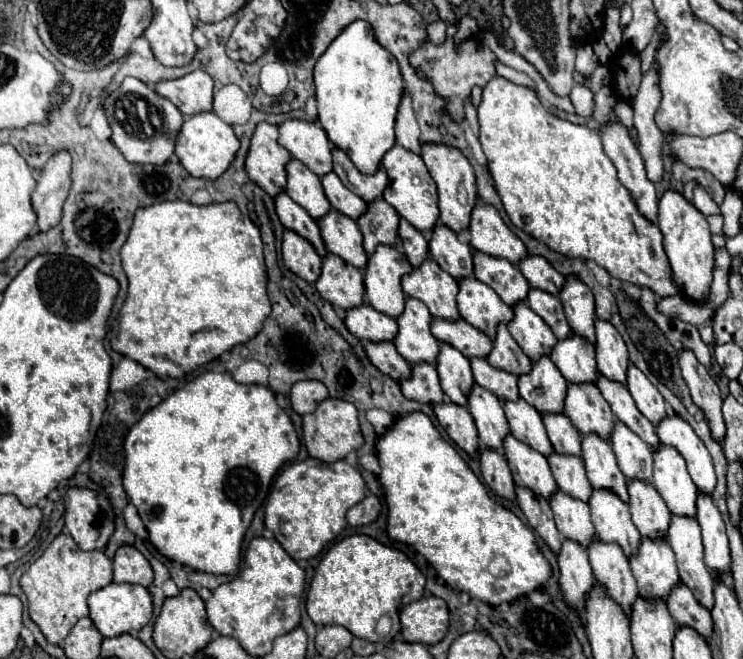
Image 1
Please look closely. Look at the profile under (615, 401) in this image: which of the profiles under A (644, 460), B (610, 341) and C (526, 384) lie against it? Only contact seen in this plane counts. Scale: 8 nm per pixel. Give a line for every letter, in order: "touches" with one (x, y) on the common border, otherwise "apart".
A: touches (634, 432)
B: touches (612, 378)
C: apart

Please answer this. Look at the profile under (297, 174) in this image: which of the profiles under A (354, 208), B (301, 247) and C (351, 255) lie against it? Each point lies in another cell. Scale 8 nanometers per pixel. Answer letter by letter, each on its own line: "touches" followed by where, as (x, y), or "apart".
A: touches (325, 193)
B: apart
C: touches (324, 214)

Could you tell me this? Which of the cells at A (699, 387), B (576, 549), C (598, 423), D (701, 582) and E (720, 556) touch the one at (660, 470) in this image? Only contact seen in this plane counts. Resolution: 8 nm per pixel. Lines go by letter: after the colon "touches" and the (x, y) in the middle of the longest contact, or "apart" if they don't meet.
A: apart
B: apart
C: apart
D: touches (684, 514)
E: touches (695, 503)

